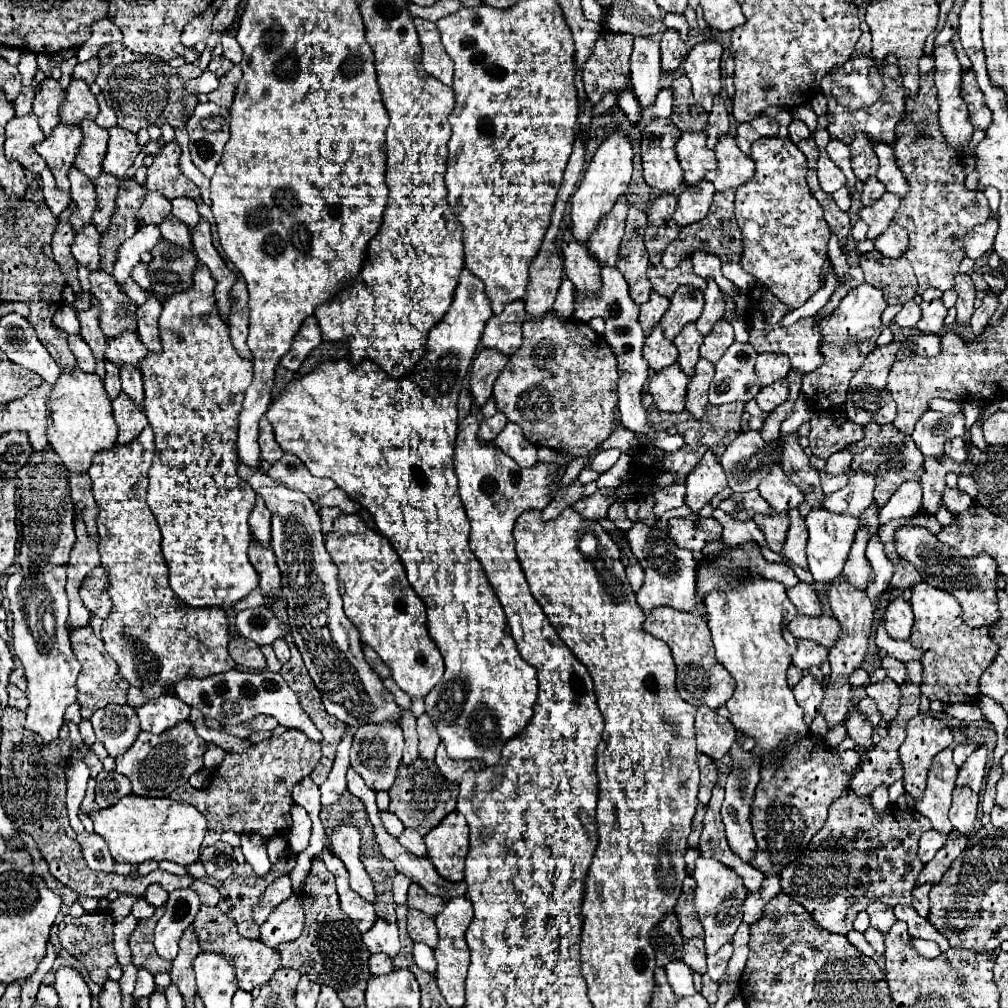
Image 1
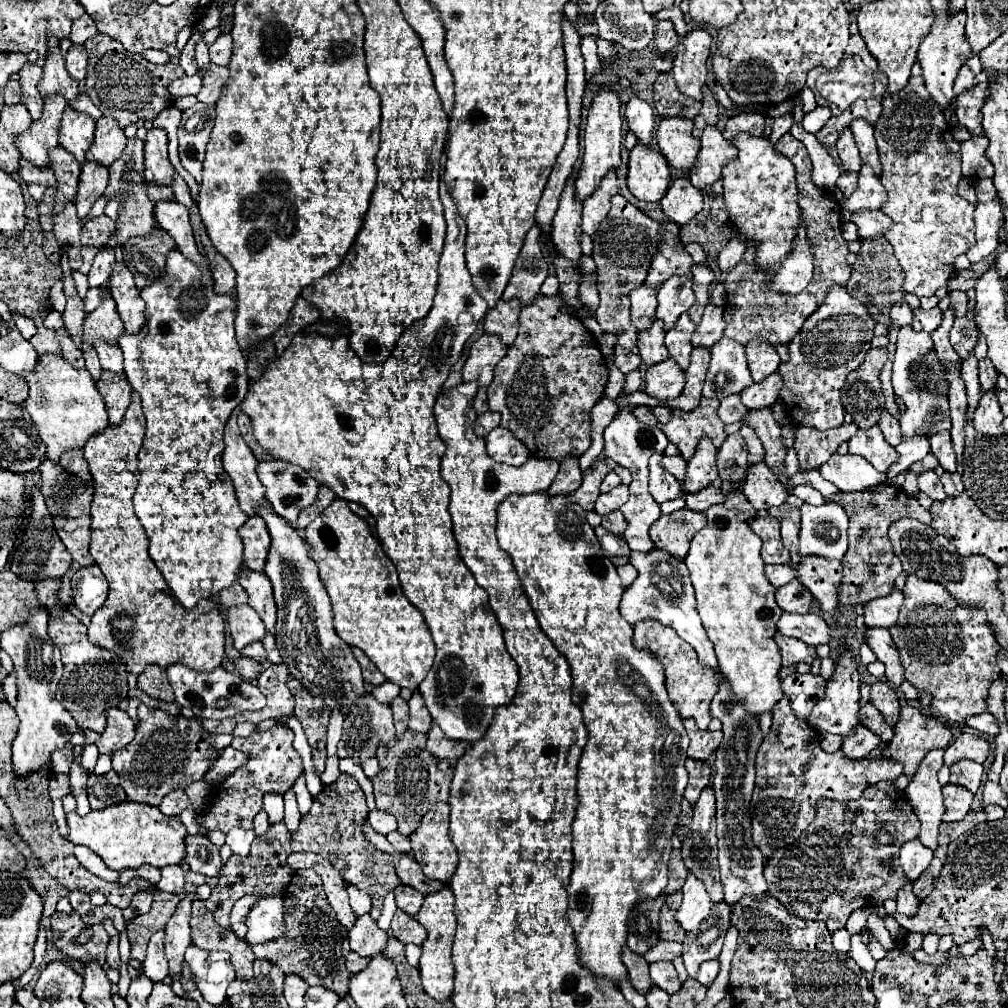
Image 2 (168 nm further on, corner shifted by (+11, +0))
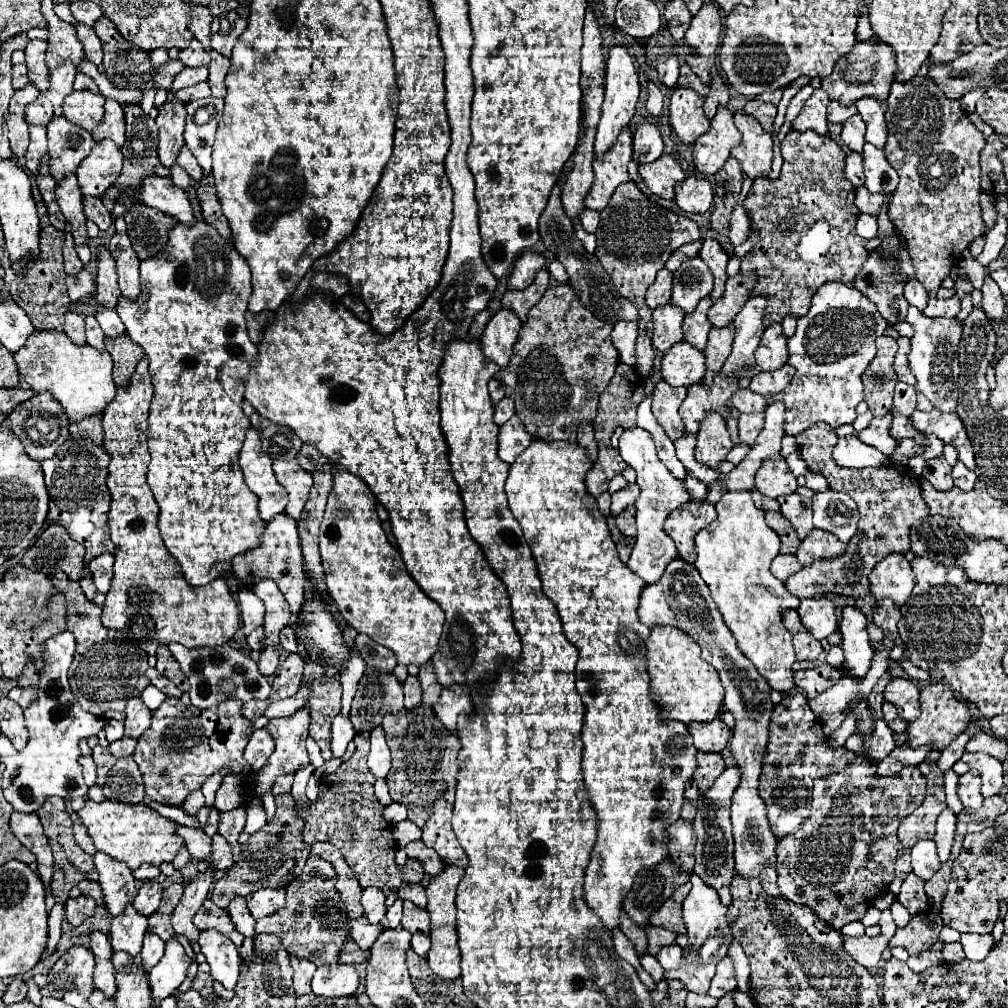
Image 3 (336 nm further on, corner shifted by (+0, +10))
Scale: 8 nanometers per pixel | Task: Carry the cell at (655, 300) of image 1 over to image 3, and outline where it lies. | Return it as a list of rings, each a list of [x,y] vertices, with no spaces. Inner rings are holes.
[[[665,267],[657,273],[655,283],[647,289],[647,295],[645,295],[645,301],[651,309],[657,309],[659,305],[669,303],[669,299],[671,299],[671,279],[673,279],[673,273],[667,271]]]

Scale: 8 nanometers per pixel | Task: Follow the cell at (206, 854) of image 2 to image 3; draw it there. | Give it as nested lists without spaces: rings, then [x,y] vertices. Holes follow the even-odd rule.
[[[177,827],[175,833],[183,837],[185,847],[191,853],[191,857],[201,861],[211,855],[211,837],[205,835],[205,831],[195,829],[195,827]]]

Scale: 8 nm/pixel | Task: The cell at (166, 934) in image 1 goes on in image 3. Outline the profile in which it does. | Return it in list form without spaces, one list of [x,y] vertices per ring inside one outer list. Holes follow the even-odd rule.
[[[175,937],[169,939],[163,959],[149,973],[153,1001],[163,1001],[165,997],[171,997],[185,981],[189,965],[191,959],[187,957],[185,949],[177,943]]]

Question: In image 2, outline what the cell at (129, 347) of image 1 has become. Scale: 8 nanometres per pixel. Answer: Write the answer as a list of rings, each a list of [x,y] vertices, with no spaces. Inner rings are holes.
[[[106,297],[98,309],[86,315],[82,341],[88,345],[96,345],[98,341],[118,345],[118,337],[122,333],[124,325],[120,323],[120,315],[116,313],[116,303],[112,297]]]

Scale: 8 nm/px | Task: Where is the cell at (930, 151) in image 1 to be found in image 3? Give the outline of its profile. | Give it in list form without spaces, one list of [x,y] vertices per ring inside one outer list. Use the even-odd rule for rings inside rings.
[[[915,77],[909,83],[895,81],[887,97],[887,143],[885,157],[899,173],[899,185],[889,201],[889,219],[905,237],[917,281],[933,291],[949,275],[949,269],[961,261],[961,253],[969,243],[985,235],[981,217],[981,185],[979,185],[979,153],[983,149],[983,133],[971,123],[959,101],[949,101],[943,91],[927,77]]]

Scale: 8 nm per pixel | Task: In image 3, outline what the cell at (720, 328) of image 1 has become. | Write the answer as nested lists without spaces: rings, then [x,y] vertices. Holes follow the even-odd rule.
[[[737,273],[735,277],[729,277],[721,299],[715,301],[709,309],[711,325],[713,327],[731,325],[739,309],[751,297],[753,287],[755,287],[755,273]]]

